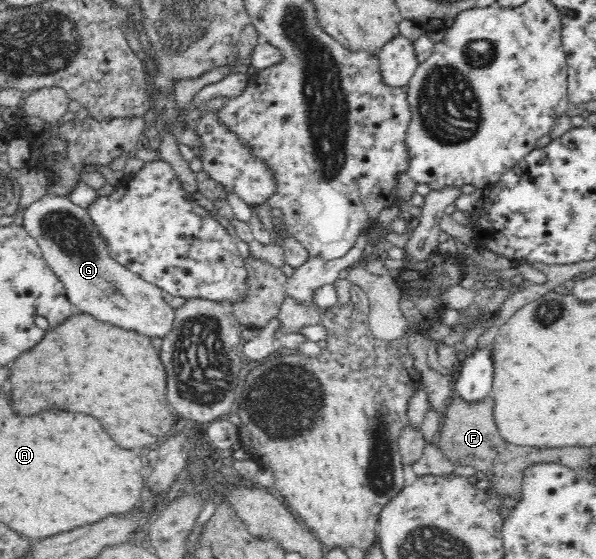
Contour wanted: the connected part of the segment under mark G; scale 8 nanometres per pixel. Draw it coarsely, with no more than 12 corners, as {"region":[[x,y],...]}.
{"region":[[45,195],[21,222],[76,311],[170,334],[164,289],[112,256],[87,208]]}

